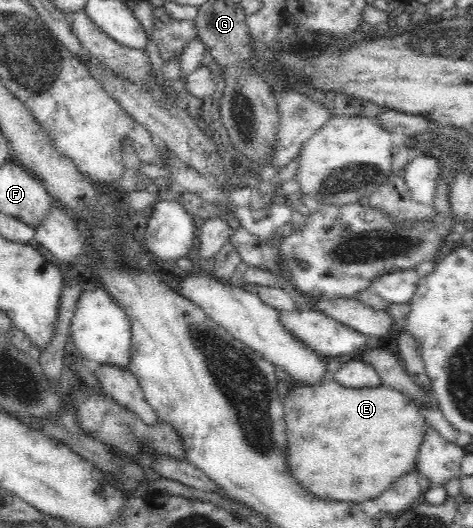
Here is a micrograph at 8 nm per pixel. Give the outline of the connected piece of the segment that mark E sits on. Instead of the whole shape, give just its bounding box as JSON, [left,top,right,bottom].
[283,377,429,502]

